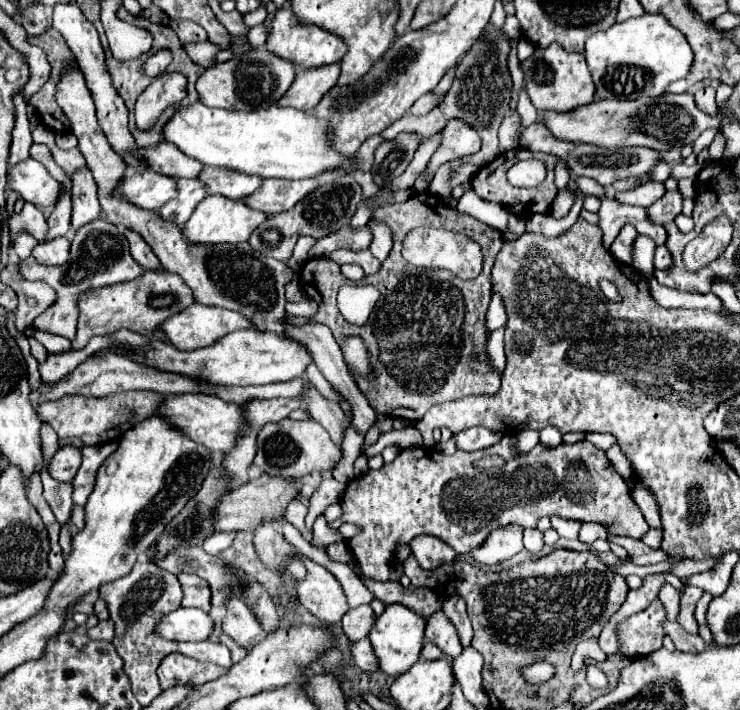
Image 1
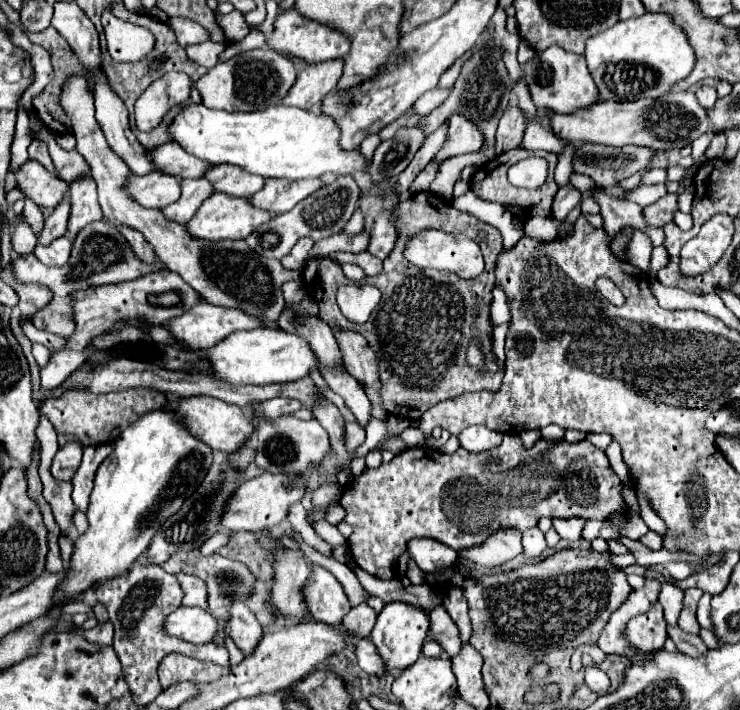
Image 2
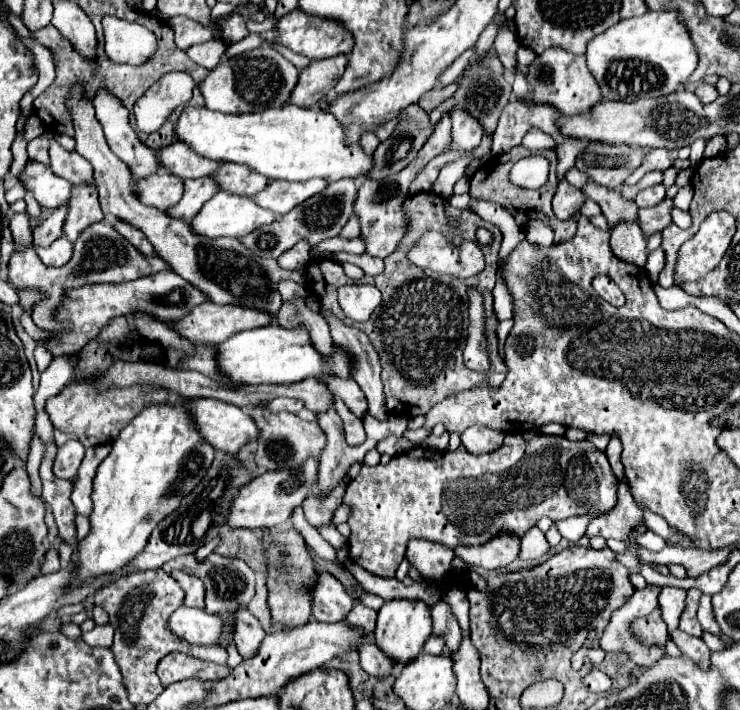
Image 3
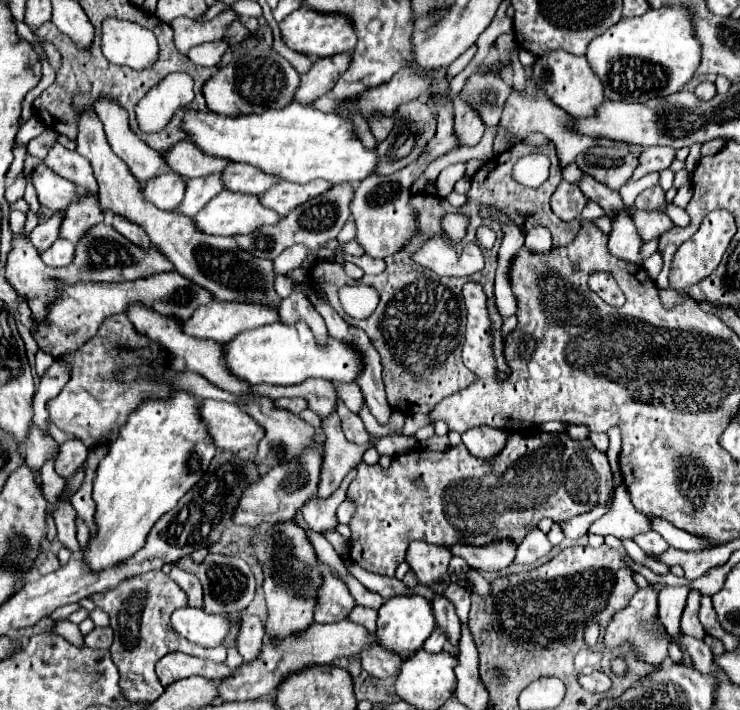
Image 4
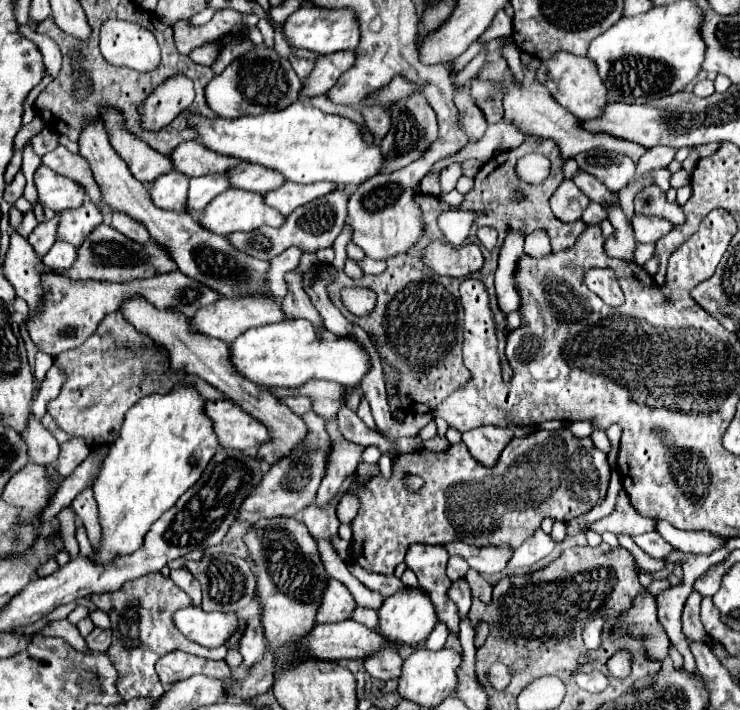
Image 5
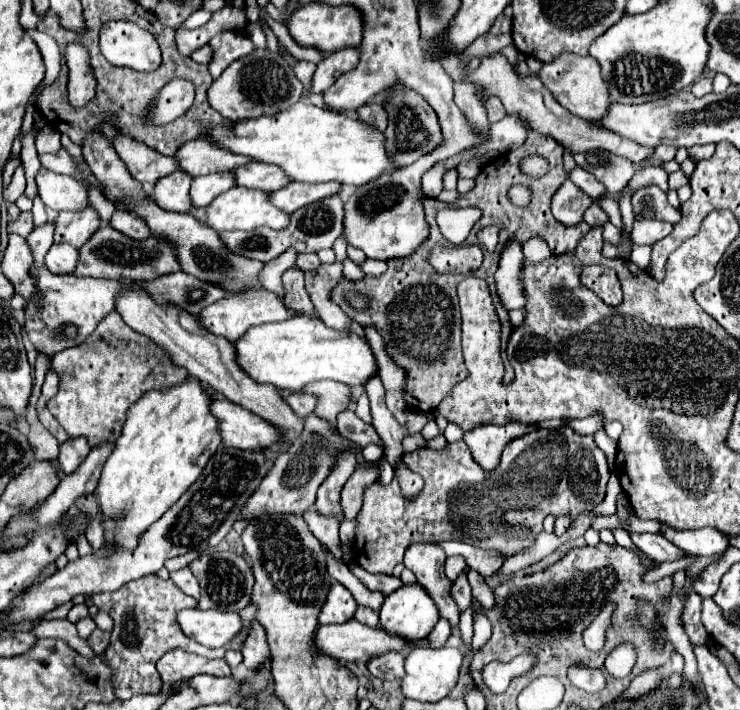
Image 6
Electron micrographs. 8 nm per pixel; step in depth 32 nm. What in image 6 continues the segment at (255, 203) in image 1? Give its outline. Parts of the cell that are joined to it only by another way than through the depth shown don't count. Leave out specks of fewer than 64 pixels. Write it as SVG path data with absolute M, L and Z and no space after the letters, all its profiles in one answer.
M290 182L284 188L268 194L268 200L278 210L282 210L286 214L292 214L298 208L302 208L302 206L306 206L310 202L328 198L328 196L332 196L336 192L342 192L342 186L336 184L336 182L320 182L320 184L296 184L296 182Z

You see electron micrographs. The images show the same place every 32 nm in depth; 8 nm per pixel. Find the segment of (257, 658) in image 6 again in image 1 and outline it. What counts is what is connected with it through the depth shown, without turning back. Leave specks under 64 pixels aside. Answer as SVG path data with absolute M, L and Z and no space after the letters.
M230 596L226 600L226 616L222 620L222 632L232 636L240 646L250 648L254 640L260 638L262 628L256 624L256 616L248 612L248 604L240 596Z

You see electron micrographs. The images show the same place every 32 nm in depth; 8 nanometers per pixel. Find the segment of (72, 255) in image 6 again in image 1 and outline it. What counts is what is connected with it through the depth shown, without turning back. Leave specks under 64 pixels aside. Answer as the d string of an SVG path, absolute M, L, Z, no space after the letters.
M60 236L60 238L54 238L50 242L36 244L34 250L32 250L32 256L40 264L60 266L60 264L64 264L68 260L68 248L70 248L70 240Z

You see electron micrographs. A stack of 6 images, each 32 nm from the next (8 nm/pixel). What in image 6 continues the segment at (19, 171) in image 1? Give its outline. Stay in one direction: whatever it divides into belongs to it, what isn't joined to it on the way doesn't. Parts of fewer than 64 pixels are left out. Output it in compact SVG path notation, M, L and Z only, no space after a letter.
M42 166L40 172L36 174L36 184L40 200L56 212L62 210L76 212L88 204L86 186L72 176L62 176Z

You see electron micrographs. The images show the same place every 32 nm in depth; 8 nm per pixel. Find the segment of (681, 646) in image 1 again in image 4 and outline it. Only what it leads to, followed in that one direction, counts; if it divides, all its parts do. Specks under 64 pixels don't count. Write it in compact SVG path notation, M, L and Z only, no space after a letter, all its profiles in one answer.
M680 634L678 636L678 644L684 646L684 650L690 654L694 666L700 668L700 672L712 672L712 652L704 644L704 640L698 640L698 638Z

